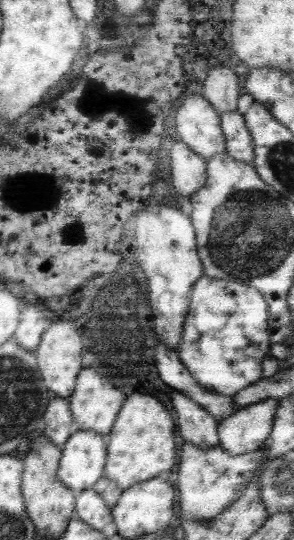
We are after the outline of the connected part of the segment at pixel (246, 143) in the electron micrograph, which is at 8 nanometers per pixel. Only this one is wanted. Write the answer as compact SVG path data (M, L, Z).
M235 112L220 114L221 129L225 137L225 148L231 158L253 166L254 148L244 115Z

